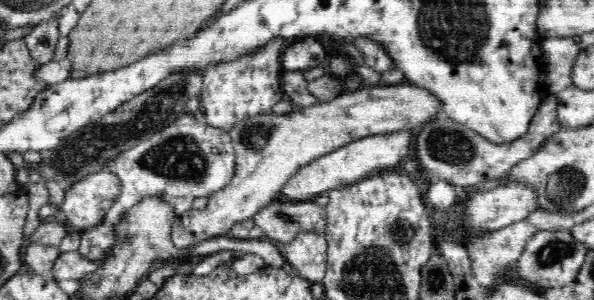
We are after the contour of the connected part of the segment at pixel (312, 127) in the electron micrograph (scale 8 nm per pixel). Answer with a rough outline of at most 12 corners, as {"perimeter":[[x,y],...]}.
{"perimeter":[[411,83],[258,115],[230,131],[231,181],[171,241],[227,236],[299,169],[352,141],[420,128],[441,100]]}

